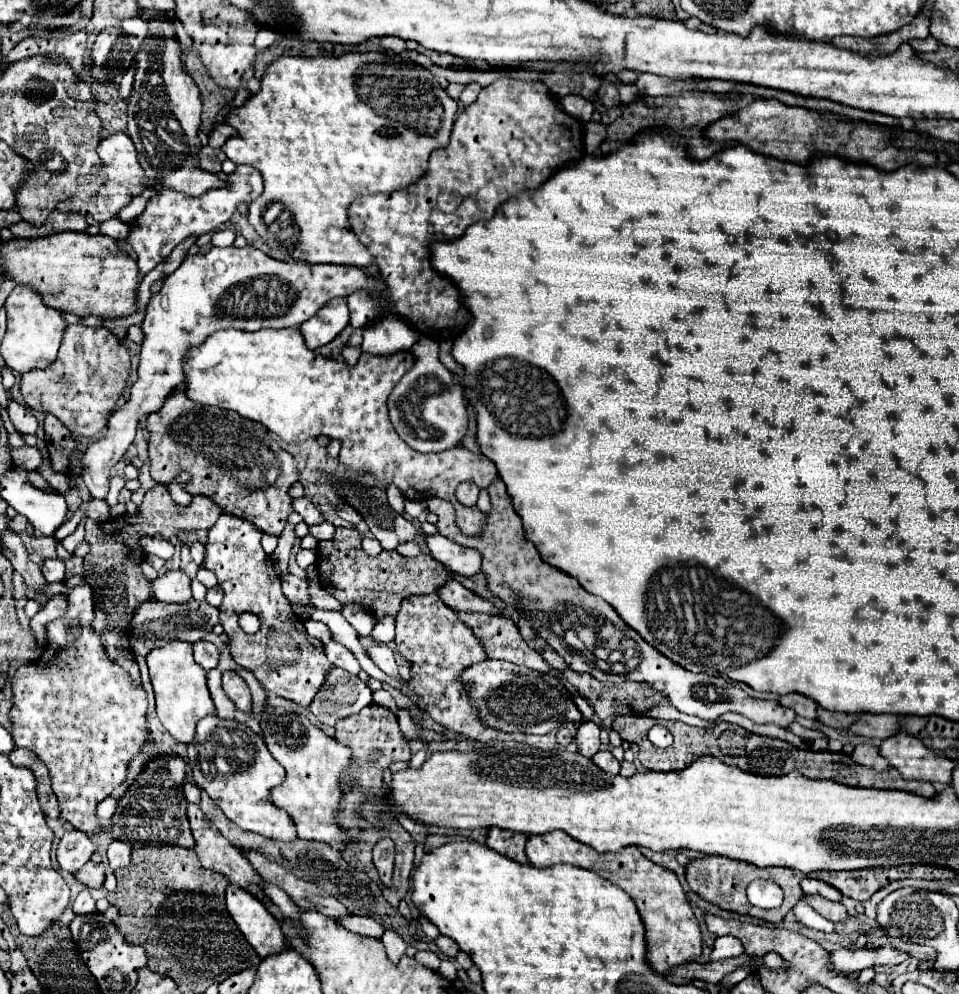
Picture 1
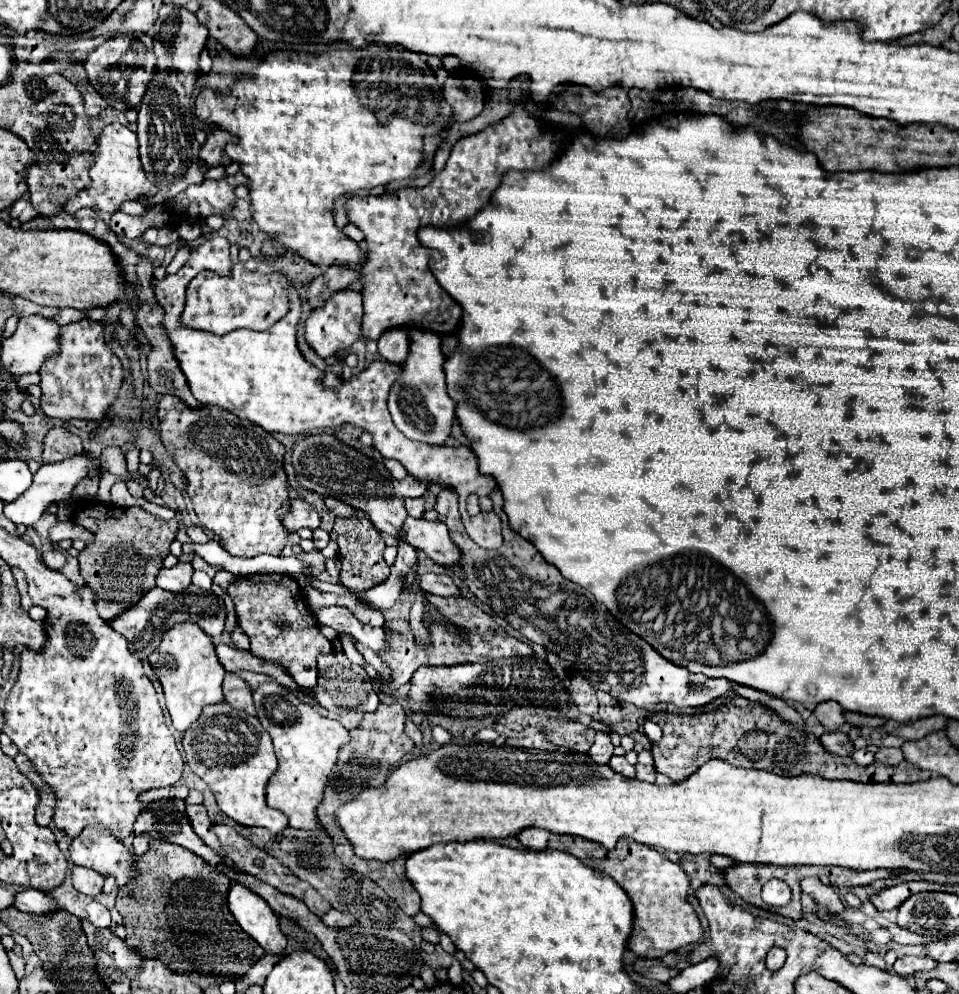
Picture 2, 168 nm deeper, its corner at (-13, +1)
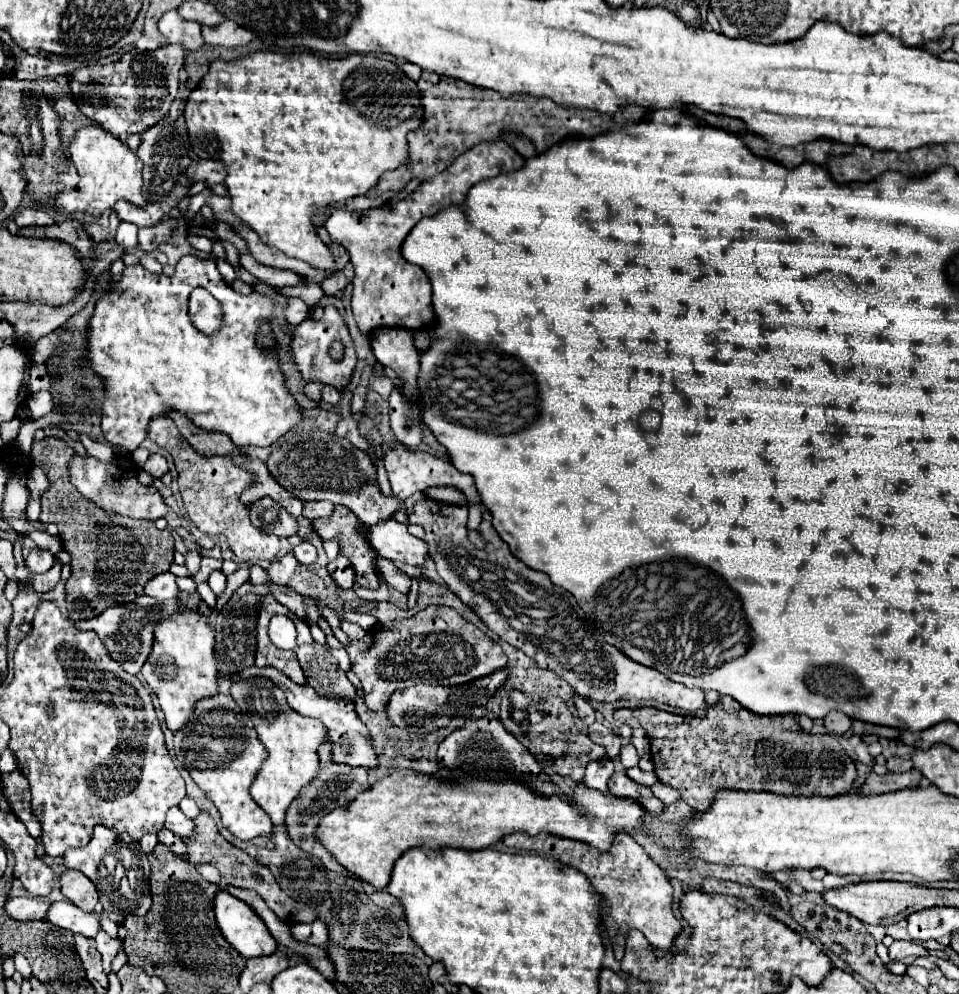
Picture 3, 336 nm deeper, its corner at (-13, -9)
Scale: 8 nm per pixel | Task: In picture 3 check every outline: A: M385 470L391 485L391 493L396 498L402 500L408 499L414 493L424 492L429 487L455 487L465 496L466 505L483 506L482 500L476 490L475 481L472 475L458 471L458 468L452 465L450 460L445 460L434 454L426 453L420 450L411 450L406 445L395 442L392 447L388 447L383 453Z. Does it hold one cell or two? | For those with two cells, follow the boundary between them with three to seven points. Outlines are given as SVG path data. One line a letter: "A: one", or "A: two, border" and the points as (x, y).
A: one

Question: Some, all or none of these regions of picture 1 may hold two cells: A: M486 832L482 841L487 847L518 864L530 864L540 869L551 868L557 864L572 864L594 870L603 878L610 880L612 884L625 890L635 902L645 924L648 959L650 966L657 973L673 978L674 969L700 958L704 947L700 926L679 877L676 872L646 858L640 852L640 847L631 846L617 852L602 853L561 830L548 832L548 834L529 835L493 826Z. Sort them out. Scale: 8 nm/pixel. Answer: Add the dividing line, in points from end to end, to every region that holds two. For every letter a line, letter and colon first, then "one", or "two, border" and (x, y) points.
A: two, border (530, 835), (524, 845), (524, 852), (530, 863)

